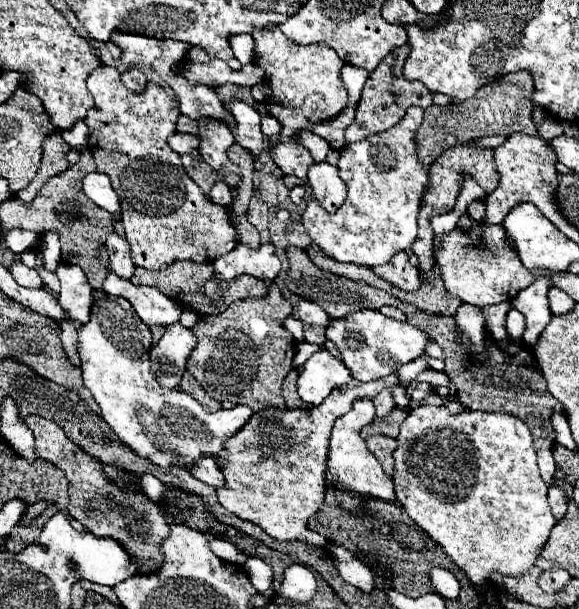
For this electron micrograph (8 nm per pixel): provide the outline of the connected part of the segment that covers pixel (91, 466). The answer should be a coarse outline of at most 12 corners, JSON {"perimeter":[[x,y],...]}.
{"perimeter":[[25,422],[37,456],[69,478],[71,518],[119,540],[139,572],[163,562],[169,524],[135,484],[103,464],[55,422]]}

